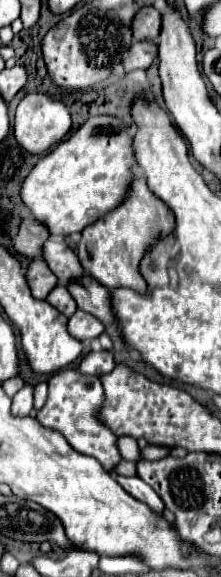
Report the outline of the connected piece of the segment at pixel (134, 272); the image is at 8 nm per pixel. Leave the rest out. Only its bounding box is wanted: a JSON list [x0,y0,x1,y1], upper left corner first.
[77,168,175,292]

